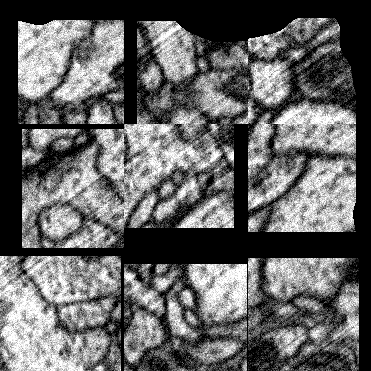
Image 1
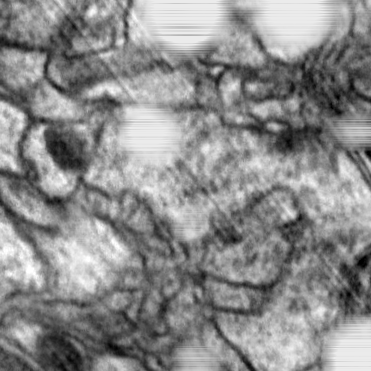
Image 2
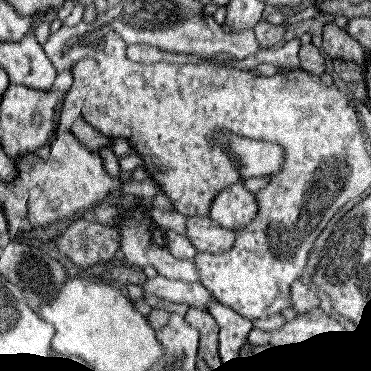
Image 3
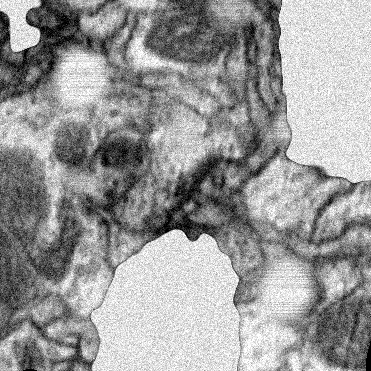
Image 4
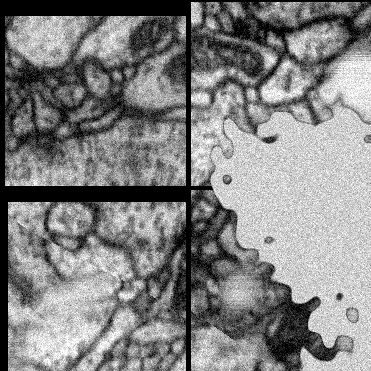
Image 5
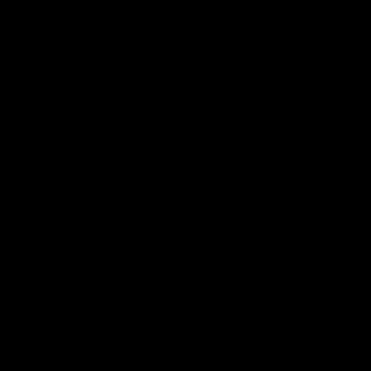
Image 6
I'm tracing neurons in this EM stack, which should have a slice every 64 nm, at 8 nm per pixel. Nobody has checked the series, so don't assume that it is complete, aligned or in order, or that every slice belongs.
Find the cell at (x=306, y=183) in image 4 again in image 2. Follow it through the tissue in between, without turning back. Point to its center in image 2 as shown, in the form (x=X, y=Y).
(x=86, y=258)

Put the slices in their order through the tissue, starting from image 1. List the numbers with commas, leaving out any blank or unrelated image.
1, 2, 5, 3, 4

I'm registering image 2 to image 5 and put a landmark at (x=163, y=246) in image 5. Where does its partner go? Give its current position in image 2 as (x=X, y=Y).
(x=181, y=244)

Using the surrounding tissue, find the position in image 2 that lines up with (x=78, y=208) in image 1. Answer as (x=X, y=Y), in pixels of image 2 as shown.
(x=265, y=192)

